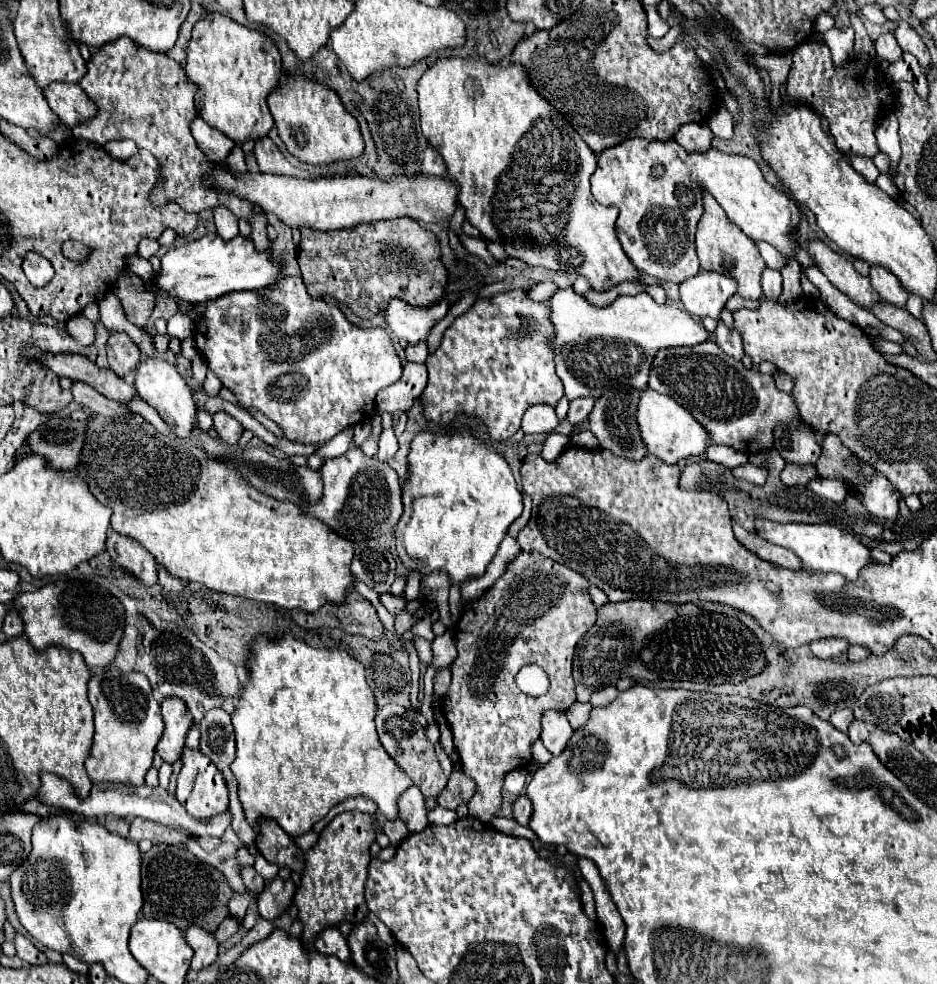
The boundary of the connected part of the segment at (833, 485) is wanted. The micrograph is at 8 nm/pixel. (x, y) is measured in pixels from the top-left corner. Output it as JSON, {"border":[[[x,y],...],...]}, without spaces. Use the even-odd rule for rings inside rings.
{"border":[[[815,478],[807,484],[807,488],[825,500],[843,500],[849,494],[847,486],[843,486],[841,480],[831,478]]]}

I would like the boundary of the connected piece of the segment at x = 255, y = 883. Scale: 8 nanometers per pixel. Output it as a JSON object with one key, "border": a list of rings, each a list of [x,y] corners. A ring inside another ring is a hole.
{"border":[[[243,868],[241,878],[243,878],[243,884],[245,884],[245,888],[247,888],[249,894],[259,896],[259,894],[263,892],[263,888],[265,888],[265,880],[263,880],[253,868]]]}

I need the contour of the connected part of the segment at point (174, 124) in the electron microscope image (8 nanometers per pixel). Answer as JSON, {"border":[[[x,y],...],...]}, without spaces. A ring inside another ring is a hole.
{"border":[[[119,38],[93,52],[87,64],[87,74],[81,78],[79,86],[97,106],[97,114],[73,128],[75,138],[83,138],[99,146],[105,146],[111,140],[135,140],[137,146],[149,150],[161,166],[163,182],[153,190],[153,204],[159,206],[175,200],[189,214],[199,214],[211,206],[225,206],[237,218],[245,218],[253,226],[251,240],[259,252],[271,250],[271,240],[267,236],[269,222],[263,212],[255,212],[249,202],[231,194],[203,190],[203,182],[199,182],[203,170],[211,170],[213,164],[203,158],[189,132],[191,118],[197,114],[193,102],[195,84],[189,82],[183,66],[165,54],[151,54],[147,50],[139,50],[139,46],[131,46],[129,38]]]}

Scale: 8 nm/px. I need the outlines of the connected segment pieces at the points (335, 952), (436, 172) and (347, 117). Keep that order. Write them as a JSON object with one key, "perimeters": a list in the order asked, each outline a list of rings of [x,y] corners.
{"perimeters":[[[[327,930],[327,934],[323,934],[323,938],[319,938],[319,942],[315,942],[317,952],[327,954],[327,956],[337,956],[343,962],[351,964],[351,950],[347,940],[341,936],[339,930]]],[[[429,146],[429,150],[425,150],[425,158],[423,158],[423,164],[421,164],[421,174],[423,176],[439,176],[439,178],[443,178],[443,176],[447,176],[445,170],[447,168],[445,168],[443,158]]],[[[289,78],[283,88],[277,88],[269,96],[267,106],[279,130],[279,138],[301,162],[311,166],[329,166],[333,162],[363,156],[365,144],[357,120],[345,110],[339,96],[327,86],[305,78]]]]}

